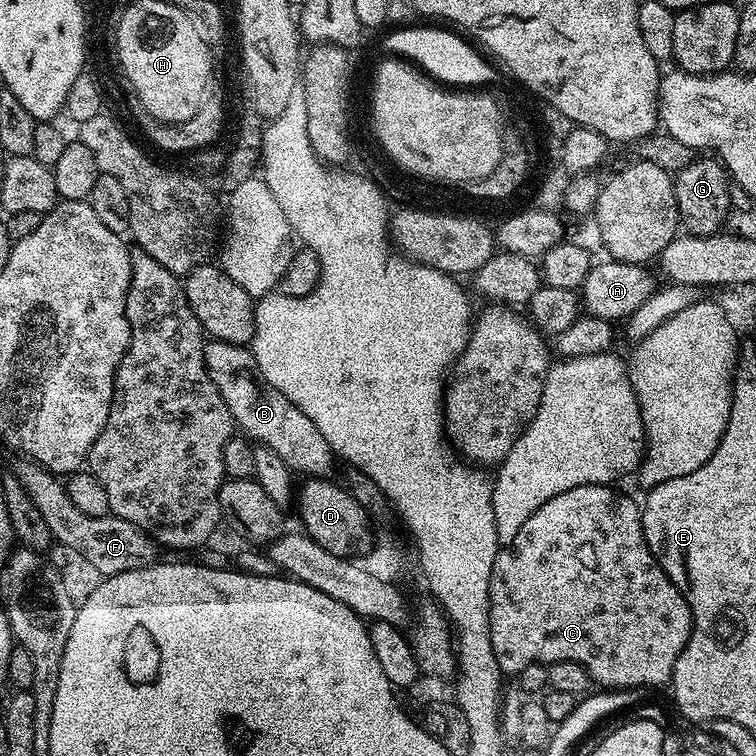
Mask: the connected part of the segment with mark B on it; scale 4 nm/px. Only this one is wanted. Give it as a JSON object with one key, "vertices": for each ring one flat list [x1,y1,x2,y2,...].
{"vertices":[[209,339,204,346,204,361,214,386,218,386,218,394,222,394,230,410,235,427,247,439,270,447,293,473,301,472,301,477,328,478,333,475,334,453,322,430,318,430,318,426,314,426,286,394,274,390,274,386,256,371,251,347]]}

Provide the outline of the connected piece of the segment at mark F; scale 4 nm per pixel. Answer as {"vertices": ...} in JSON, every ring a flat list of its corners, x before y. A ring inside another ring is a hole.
{"vertices":[[16,458,16,461,10,464,10,470,16,475,18,482,22,482,22,490,31,495,35,506,41,511,53,541,58,544,60,542,78,553,83,561,92,564,103,577,116,576,126,570,145,568,155,563,158,546,151,537,117,516,82,514,78,506,71,502,65,481,57,473,48,472,42,465,27,458]]}

